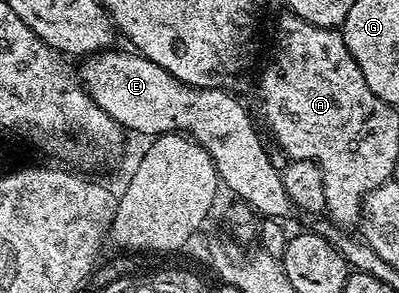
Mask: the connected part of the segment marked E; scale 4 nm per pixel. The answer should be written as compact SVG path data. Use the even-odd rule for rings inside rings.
M117 49L103 50L100 53L91 54L83 60L83 67L79 68L79 80L86 89L86 93L93 99L101 110L105 111L106 114L111 115L112 119L116 119L118 125L120 125L125 130L130 130L140 133L142 135L148 135L147 137L156 138L162 136L163 133L180 133L187 137L191 137L193 141L197 143L200 147L204 147L204 151L208 151L208 155L212 159L212 163L216 167L218 172L218 180L223 186L226 185L231 189L232 192L238 196L237 200L243 205L249 205L251 209L254 210L255 214L262 219L286 219L289 213L292 213L292 206L290 200L288 199L288 191L284 191L284 179L282 178L279 166L276 164L274 166L274 161L270 158L270 153L266 150L266 145L262 142L263 134L260 132L258 134L258 129L254 126L254 121L250 118L250 113L233 97L232 94L226 93L225 88L219 87L216 89L193 89L190 85L186 85L180 79L176 79L168 71L164 71L164 67L160 67L156 63L152 63L142 54L134 51L129 51L126 53L124 51L116 51Z

